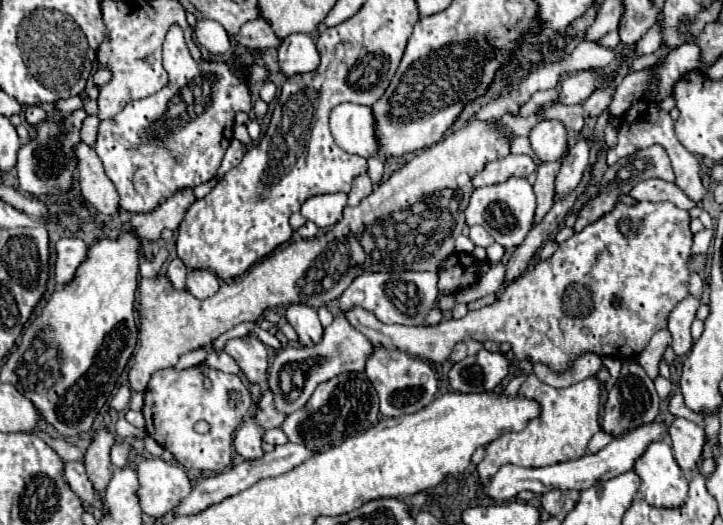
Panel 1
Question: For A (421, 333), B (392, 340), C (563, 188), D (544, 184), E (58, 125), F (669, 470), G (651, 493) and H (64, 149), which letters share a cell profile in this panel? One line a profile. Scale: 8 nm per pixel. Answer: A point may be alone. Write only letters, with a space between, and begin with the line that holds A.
A B
C
D
E H
F G

